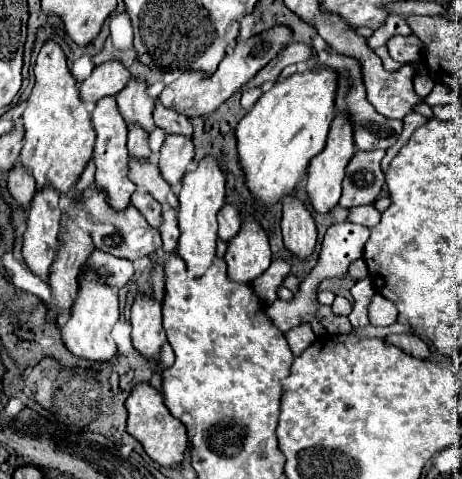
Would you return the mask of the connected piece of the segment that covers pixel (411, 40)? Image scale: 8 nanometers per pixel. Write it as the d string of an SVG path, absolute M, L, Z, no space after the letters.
M415 35L391 37L387 43L387 49L389 49L389 55L399 63L413 63L421 59L425 53L425 45Z

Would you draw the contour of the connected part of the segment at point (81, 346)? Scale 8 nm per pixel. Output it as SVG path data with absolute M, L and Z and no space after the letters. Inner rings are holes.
M89 265L81 267L77 283L79 283L77 299L71 307L69 321L63 325L65 345L77 357L83 357L83 359L89 359L89 361L109 361L117 353L117 343L111 337L111 329L121 317L119 297L105 281L101 281L101 275L97 273L97 269L89 267Z

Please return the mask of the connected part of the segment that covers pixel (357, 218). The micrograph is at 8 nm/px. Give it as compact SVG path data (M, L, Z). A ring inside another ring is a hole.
M363 205L363 207L349 209L347 219L351 219L351 223L359 223L359 225L365 225L365 227L375 227L381 219L381 213L373 205Z

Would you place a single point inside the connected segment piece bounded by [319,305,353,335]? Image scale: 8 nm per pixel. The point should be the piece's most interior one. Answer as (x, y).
(335, 325)

